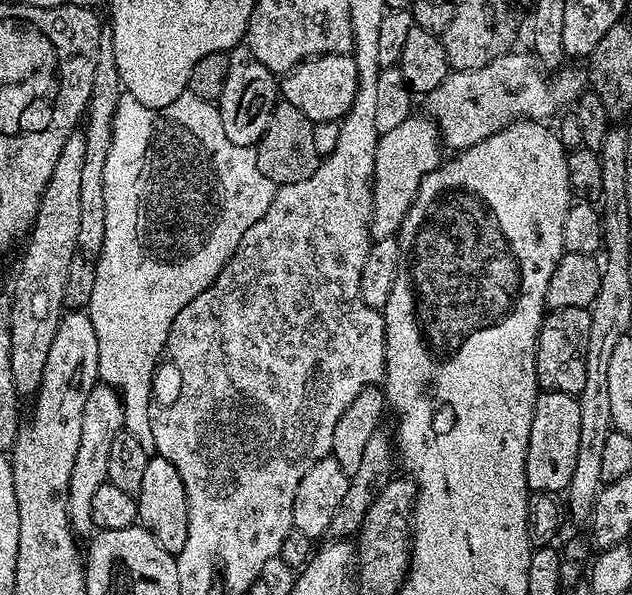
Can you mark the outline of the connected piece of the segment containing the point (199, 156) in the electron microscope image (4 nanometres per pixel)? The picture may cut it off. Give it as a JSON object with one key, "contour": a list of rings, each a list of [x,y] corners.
{"contour":[[[187,89],[182,95],[175,97],[175,101],[171,101],[171,105],[160,109],[151,109],[147,105],[139,105],[139,101],[135,101],[135,97],[131,97],[128,93],[122,94],[113,118],[111,149],[107,149],[107,161],[103,164],[105,236],[101,250],[95,259],[97,269],[95,293],[91,293],[87,313],[91,317],[91,325],[95,325],[95,337],[99,337],[100,382],[117,390],[125,410],[125,430],[131,433],[131,437],[135,437],[135,441],[139,441],[139,445],[143,445],[143,453],[147,453],[150,457],[157,454],[155,436],[151,433],[151,417],[149,416],[151,400],[155,394],[153,377],[159,370],[157,358],[162,358],[171,325],[175,321],[179,309],[183,309],[183,305],[195,301],[195,297],[199,297],[199,293],[203,293],[203,289],[210,287],[215,281],[215,277],[219,277],[223,265],[227,265],[227,261],[235,253],[239,241],[243,241],[243,233],[247,233],[247,229],[251,229],[251,225],[255,225],[255,221],[259,221],[259,217],[263,217],[263,213],[267,213],[273,200],[274,190],[275,184],[267,177],[263,177],[263,173],[259,173],[256,150],[253,147],[235,145],[235,141],[231,141],[227,138],[227,133],[223,133],[221,112],[216,102],[203,97],[195,97]]]}

